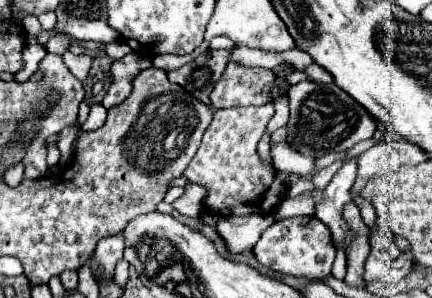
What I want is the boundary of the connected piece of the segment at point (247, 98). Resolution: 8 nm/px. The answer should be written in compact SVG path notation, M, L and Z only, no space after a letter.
M234 61L226 65L222 79L216 83L210 101L216 109L240 105L264 105L272 101L276 77L272 69L244 67Z

